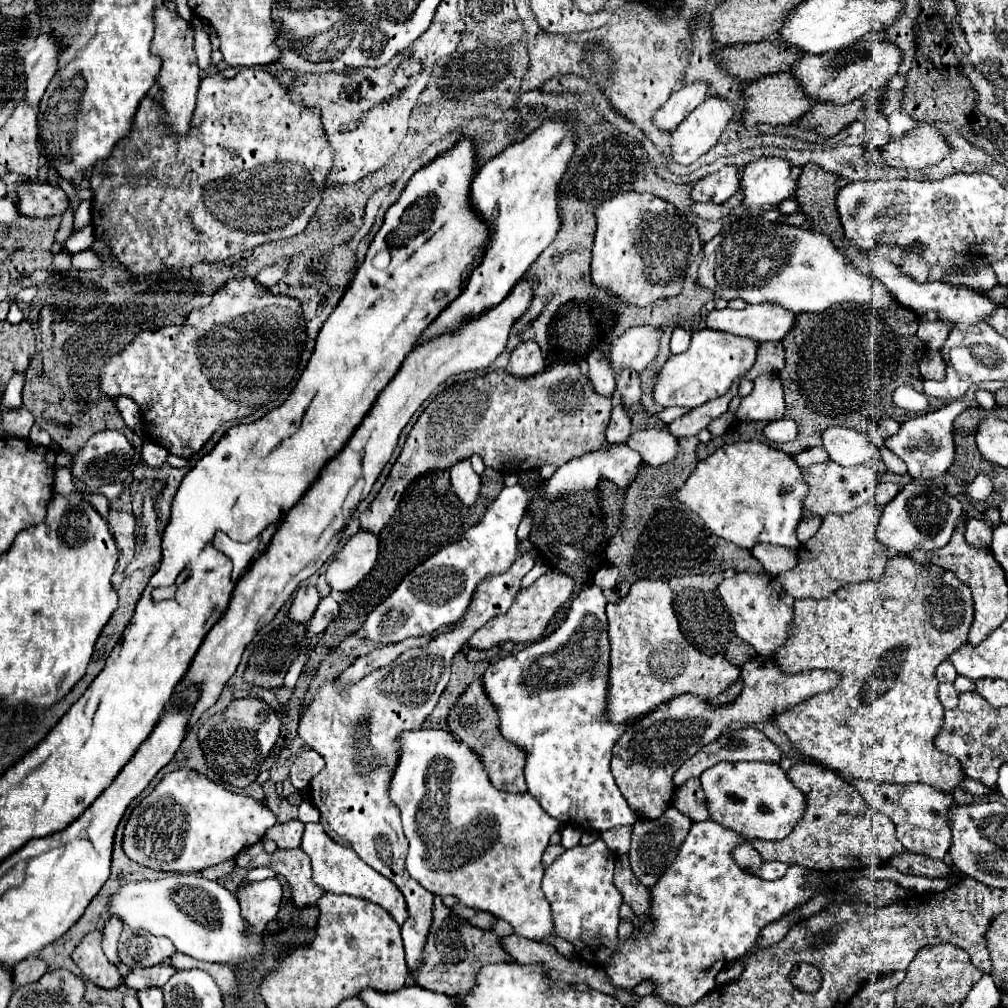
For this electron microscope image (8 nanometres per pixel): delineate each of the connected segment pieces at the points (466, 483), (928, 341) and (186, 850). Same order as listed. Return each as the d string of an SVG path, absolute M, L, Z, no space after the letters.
M460 460L450 468L450 480L452 480L452 490L458 494L458 498L466 506L474 505L481 488L480 476L478 476L470 460Z
M924 316L920 318L920 328L918 328L918 338L930 348L930 350L940 350L944 340L948 338L948 332L952 330L952 326L948 326L948 322L942 320L926 320Z
M176 770L166 774L160 780L160 784L140 804L134 806L124 826L122 848L130 860L148 866L152 870L168 872L168 874L190 874L190 872L202 872L204 868L218 866L238 856L244 848L264 838L266 830L272 828L274 824L276 824L274 812L260 800L254 800L244 794L234 794L200 772Z

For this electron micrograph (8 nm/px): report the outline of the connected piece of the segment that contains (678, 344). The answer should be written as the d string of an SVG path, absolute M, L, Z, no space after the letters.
M676 328L676 330L672 332L672 342L670 342L672 354L684 352L684 350L688 348L688 344L690 344L690 338L692 338L692 332L690 332L690 330L686 330L686 328Z

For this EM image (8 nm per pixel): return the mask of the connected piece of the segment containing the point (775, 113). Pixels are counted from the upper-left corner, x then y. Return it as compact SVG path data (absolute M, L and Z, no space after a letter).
M778 72L778 74L772 74L772 76L758 78L750 86L746 86L744 96L746 96L746 102L744 102L744 110L742 110L742 120L748 128L758 124L758 122L768 122L768 124L774 124L774 126L798 122L808 110L812 110L812 104L816 102L814 98L810 98L802 90L800 80L794 74L788 74L788 72Z

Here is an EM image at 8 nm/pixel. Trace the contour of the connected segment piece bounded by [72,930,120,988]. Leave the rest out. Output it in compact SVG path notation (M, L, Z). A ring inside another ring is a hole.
M98 930L86 934L72 952L72 960L74 964L78 964L82 974L98 988L116 988L120 984L120 974L118 968L104 956L100 940L102 932Z

